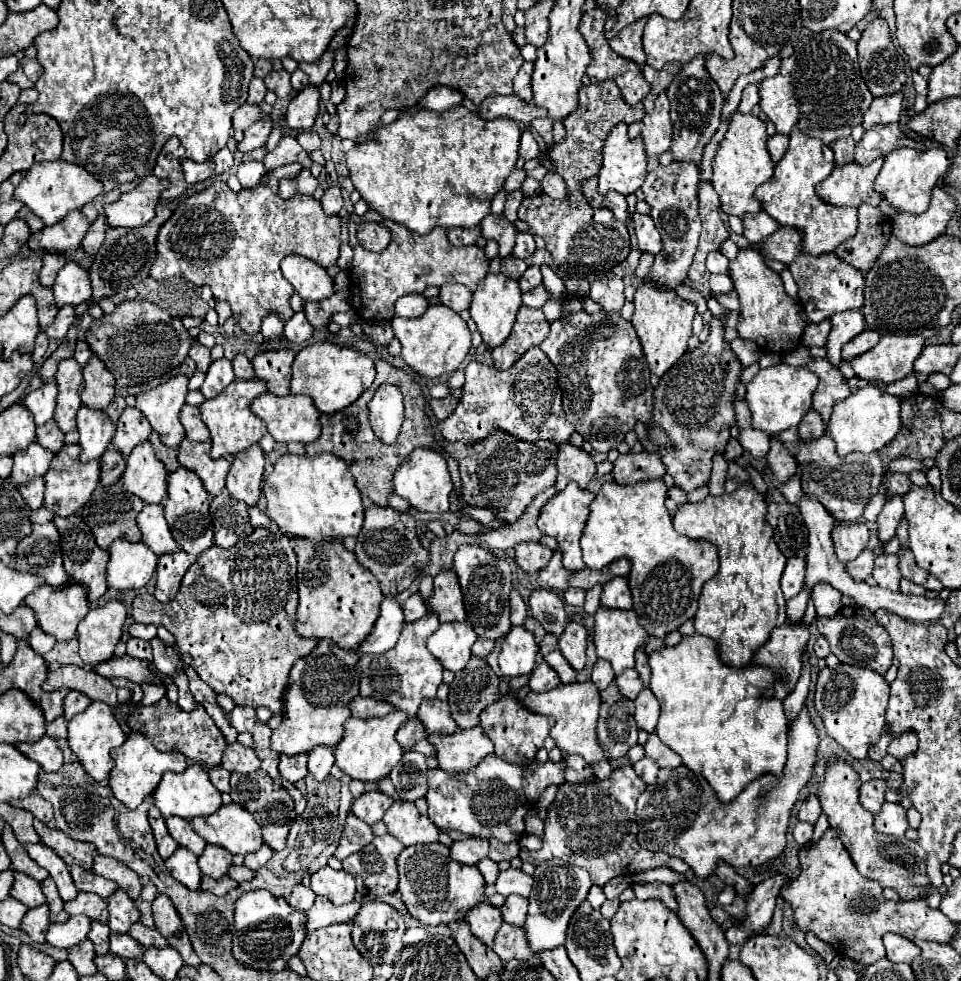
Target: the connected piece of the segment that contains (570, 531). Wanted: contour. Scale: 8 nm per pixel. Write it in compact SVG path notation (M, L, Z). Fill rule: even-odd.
M568 483L568 487L560 493L556 493L540 511L538 517L538 529L544 535L550 535L558 541L558 547L562 551L562 563L566 569L570 571L580 571L584 569L584 561L582 561L582 551L580 551L580 535L586 527L586 521L590 517L590 503L594 501L594 493L590 493L588 489L580 489L576 483Z

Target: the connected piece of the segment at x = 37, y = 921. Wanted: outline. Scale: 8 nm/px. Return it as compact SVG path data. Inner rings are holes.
M40 905L36 909L28 909L28 913L22 919L22 929L30 935L32 941L44 943L46 941L46 931L50 925L50 911L48 905Z

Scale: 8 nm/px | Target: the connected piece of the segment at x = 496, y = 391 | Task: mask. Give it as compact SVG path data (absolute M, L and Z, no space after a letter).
M530 347L510 369L498 371L484 363L468 363L464 395L458 401L456 411L438 423L438 429L446 441L476 443L484 439L492 427L500 427L520 439L538 441L550 439L558 445L568 441L574 433L574 425L564 417L562 391L556 381L556 367L538 347Z

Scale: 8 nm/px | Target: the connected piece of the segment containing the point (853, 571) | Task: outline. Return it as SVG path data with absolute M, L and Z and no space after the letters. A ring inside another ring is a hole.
M866 549L864 553L860 553L860 557L846 565L846 571L852 575L854 581L866 581L866 577L870 577L874 571L874 559L874 553Z

